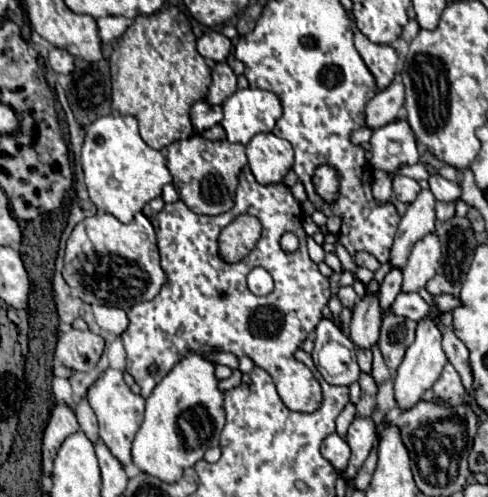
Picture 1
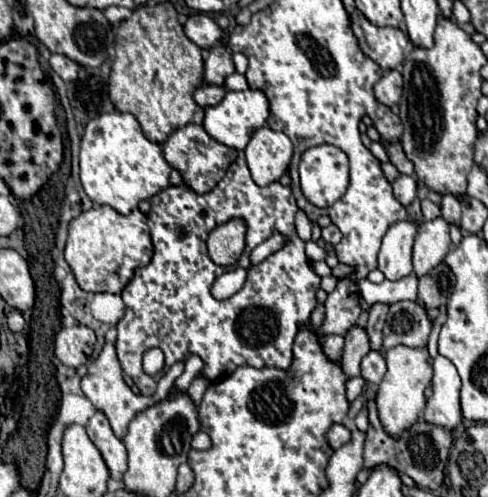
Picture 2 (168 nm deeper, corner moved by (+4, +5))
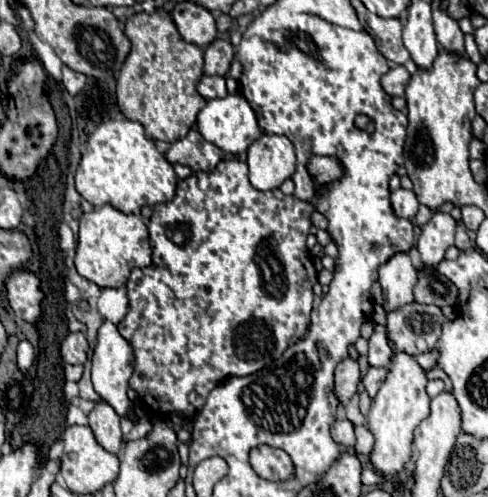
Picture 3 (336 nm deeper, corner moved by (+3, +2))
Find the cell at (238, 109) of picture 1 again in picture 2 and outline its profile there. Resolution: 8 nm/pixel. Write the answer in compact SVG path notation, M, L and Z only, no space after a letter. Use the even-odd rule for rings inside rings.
M257 89L227 91L227 95L219 105L205 109L203 127L219 143L227 143L227 147L235 147L235 149L245 149L251 135L267 123L267 117L269 117L269 101L263 91Z

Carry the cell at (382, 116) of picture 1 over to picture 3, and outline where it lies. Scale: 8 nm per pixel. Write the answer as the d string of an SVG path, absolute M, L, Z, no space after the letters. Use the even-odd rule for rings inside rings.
M392 66L392 70L382 76L382 88L390 96L404 96L408 80L410 80L410 72L404 66Z

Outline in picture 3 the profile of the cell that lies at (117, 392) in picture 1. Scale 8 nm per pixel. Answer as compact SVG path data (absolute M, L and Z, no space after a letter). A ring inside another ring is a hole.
M104 322L98 330L98 342L92 354L92 384L96 392L102 396L104 402L108 402L122 418L130 410L130 400L126 396L128 392L128 380L134 372L134 350L132 344L118 332L118 328L112 322Z

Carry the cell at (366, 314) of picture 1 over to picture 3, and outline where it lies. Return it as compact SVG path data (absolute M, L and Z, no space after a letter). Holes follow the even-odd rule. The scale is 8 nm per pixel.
M346 358L344 362L340 362L334 374L334 392L336 392L340 406L346 406L350 398L356 394L358 380L360 380L358 362L354 362L352 358Z

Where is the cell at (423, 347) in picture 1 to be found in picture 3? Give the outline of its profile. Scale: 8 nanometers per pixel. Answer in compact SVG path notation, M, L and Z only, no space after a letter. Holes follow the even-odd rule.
M404 352L392 358L388 378L380 388L378 396L372 400L372 408L366 414L368 430L374 436L374 448L370 452L370 462L382 476L396 476L402 472L406 462L412 458L412 434L414 428L428 416L430 396L426 394L426 374L420 370L416 360Z

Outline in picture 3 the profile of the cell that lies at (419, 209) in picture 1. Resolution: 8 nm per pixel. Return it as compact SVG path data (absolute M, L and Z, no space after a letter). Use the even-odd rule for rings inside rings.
M396 254L380 268L380 286L384 296L384 310L394 312L414 300L412 290L418 280L418 274L410 262L408 254Z

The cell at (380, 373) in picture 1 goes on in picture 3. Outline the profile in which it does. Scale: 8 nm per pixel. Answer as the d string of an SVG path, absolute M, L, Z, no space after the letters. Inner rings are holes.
M358 426L356 428L356 444L354 444L354 452L360 456L360 454L368 454L372 450L372 434L368 432L368 428L364 426Z

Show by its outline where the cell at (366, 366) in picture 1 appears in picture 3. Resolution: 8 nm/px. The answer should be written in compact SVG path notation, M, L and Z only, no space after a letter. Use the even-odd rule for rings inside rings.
M370 368L366 378L364 378L364 386L366 386L366 392L370 394L370 398L376 396L376 392L380 390L380 386L384 384L388 376L388 370L386 368Z

